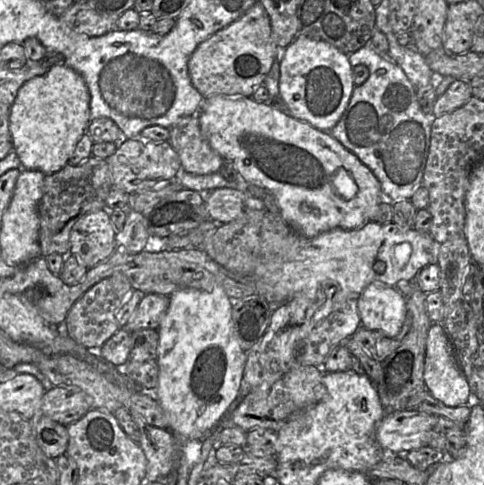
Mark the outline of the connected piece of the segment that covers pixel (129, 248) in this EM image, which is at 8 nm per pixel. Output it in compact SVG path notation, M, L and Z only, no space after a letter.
M129 210L123 228L116 233L116 250L138 254L144 251L149 237L145 216L140 212Z

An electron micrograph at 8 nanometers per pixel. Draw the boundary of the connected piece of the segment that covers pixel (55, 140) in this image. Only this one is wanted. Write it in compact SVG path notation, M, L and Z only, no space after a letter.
M65 64L54 65L43 75L26 81L18 90L11 106L9 132L13 149L26 170L38 170L45 176L61 170L68 164L80 138L90 123L90 93L83 77Z

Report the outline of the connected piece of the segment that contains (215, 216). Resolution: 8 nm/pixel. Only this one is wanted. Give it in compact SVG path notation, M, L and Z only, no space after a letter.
M215 188L199 192L206 203L209 218L217 223L229 223L246 209L244 194L233 188Z

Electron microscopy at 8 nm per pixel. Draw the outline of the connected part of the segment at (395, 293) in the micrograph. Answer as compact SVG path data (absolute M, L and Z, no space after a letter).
M380 281L369 284L360 294L357 310L361 326L388 338L395 338L408 313L406 298L396 287Z

